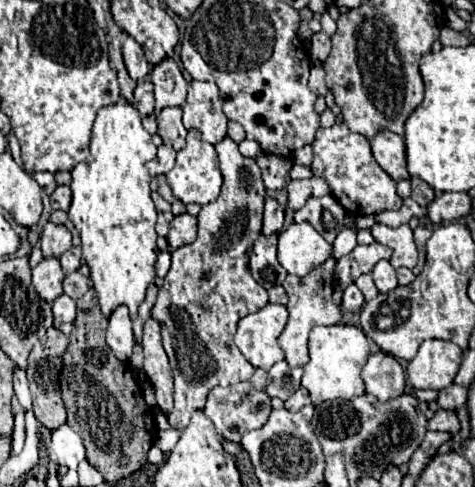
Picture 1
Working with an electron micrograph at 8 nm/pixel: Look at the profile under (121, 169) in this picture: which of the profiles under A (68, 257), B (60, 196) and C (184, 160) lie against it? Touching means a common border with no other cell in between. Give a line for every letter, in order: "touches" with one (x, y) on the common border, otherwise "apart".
A: touches (80, 254)
B: touches (71, 197)
C: apart

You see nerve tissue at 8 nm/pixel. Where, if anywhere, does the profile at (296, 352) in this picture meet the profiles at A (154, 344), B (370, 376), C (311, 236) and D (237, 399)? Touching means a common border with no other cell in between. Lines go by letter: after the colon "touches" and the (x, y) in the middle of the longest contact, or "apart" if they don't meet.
A: apart
B: apart
C: touches (311, 270)
D: apart

